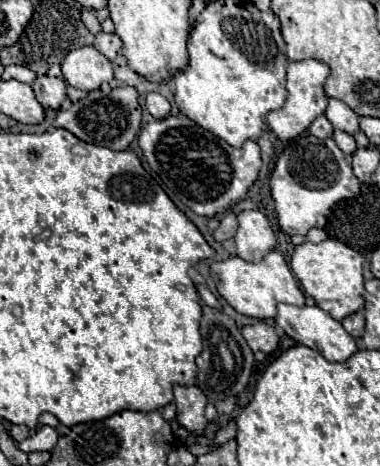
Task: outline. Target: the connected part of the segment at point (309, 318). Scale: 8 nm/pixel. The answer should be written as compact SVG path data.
M279 303L275 323L279 327L283 327L283 331L289 337L293 337L297 343L319 351L327 361L345 361L359 349L357 341L343 329L343 325L337 319L333 319L327 311L319 309L319 307L307 307L307 305L305 307L295 307L295 305Z

